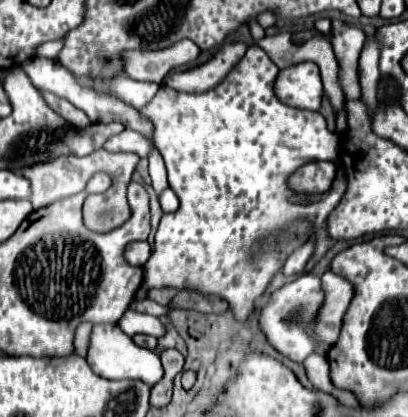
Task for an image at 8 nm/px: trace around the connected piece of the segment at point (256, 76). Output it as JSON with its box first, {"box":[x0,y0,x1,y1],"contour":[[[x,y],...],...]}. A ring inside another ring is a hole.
{"box":[140,47,346,321],"contour":[[[248,47],[242,61],[214,89],[200,95],[190,95],[162,85],[154,99],[140,109],[140,113],[154,125],[152,141],[166,163],[168,183],[180,199],[178,211],[162,217],[154,237],[152,255],[143,266],[143,285],[148,290],[172,287],[217,295],[230,303],[230,309],[238,321],[244,321],[252,313],[254,301],[278,273],[288,253],[298,245],[296,241],[278,251],[276,243],[270,243],[278,229],[298,217],[320,227],[342,199],[342,193],[346,191],[345,174],[338,176],[330,191],[323,194],[297,194],[286,187],[286,177],[304,163],[336,159],[338,135],[328,131],[326,121],[318,111],[292,109],[276,99],[272,85],[278,71],[280,69],[262,49]]]}

